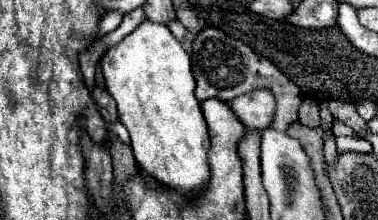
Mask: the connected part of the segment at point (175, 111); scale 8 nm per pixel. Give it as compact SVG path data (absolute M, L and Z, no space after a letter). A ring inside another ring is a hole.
M144 20L118 46L106 52L110 62L102 62L106 90L118 106L118 118L130 132L132 150L140 168L186 198L196 198L210 182L206 154L210 134L202 118L200 102L194 96L194 76L190 56L172 36L166 24Z

